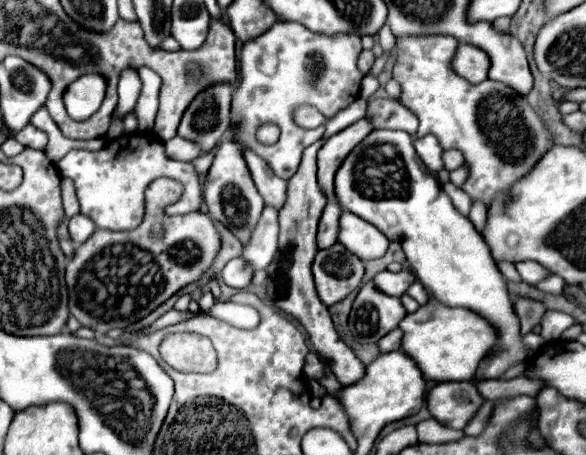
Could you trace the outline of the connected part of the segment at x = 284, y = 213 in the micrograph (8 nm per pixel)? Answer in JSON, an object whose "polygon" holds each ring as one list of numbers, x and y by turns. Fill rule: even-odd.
{"polygon":[[324,138,304,150,298,172,288,180,286,202,284,202,284,208,280,208,278,254,276,254,274,262,268,266,270,276,268,276,266,288,268,288,268,300,278,310,300,320,300,324,310,334,310,340,312,340,318,356,330,364,332,372,344,386,350,386,350,384,356,384,364,376,366,366,358,360,358,356,354,356,352,348,348,348,340,340,338,332,334,330,332,318,328,314,328,306,322,300,318,300,318,296,316,296,316,286,314,286,314,276,312,276,312,262,318,252,316,228,318,228,322,210,328,202,328,198,324,196,324,192,318,184,318,178,316,178,316,154,322,144,324,144]]}

